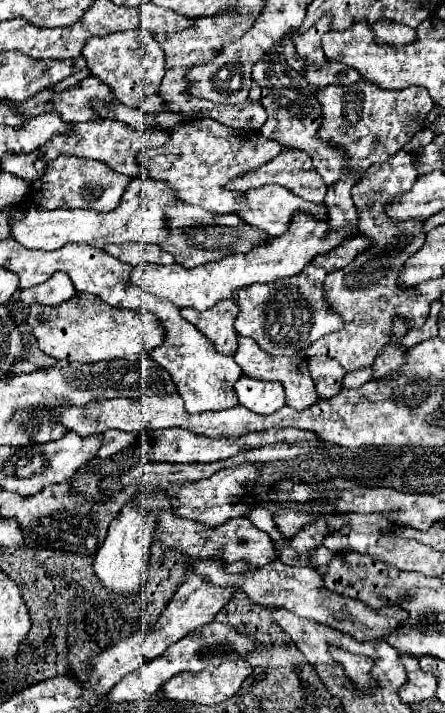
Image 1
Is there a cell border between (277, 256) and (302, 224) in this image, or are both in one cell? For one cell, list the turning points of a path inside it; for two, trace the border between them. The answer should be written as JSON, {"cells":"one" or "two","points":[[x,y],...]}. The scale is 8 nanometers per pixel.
{"cells":"one","points":[[286,256]]}

